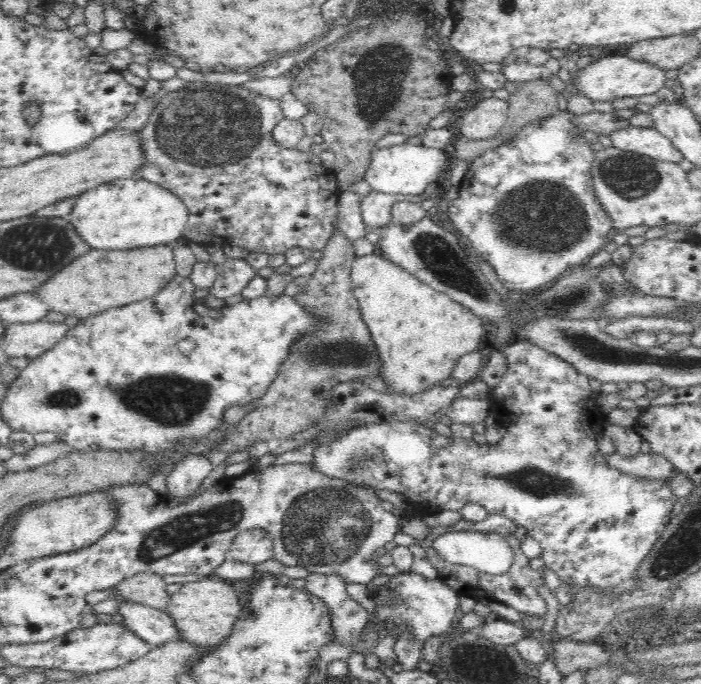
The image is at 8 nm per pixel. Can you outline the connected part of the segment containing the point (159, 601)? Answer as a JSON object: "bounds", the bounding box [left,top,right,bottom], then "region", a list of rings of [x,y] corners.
{"bounds":[115,572,170,610],"region":[[[141,572],[124,579],[115,588],[126,601],[165,610],[170,600],[162,577],[153,572]]]}

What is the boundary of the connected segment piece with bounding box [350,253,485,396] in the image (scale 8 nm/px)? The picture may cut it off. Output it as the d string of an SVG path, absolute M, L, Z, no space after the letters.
M379 254L359 256L354 259L351 268L351 289L358 301L362 319L368 325L372 341L378 351L380 379L390 385L390 394L408 394L414 396L452 376L458 360L466 353L480 348L484 340L482 317L476 316L470 309L452 300L444 292L422 283L416 275L399 267Z

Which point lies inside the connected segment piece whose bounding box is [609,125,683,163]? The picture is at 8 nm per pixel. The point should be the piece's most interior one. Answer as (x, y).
(649, 142)

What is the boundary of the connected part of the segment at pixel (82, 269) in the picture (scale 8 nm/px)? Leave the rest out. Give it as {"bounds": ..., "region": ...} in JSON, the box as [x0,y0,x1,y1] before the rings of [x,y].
{"bounds":[36,246,176,319],"region":[[[170,246],[134,248],[122,252],[90,250],[70,266],[56,272],[36,293],[49,310],[80,319],[104,312],[108,308],[124,306],[134,300],[144,300],[161,291],[176,275],[174,252]]]}

